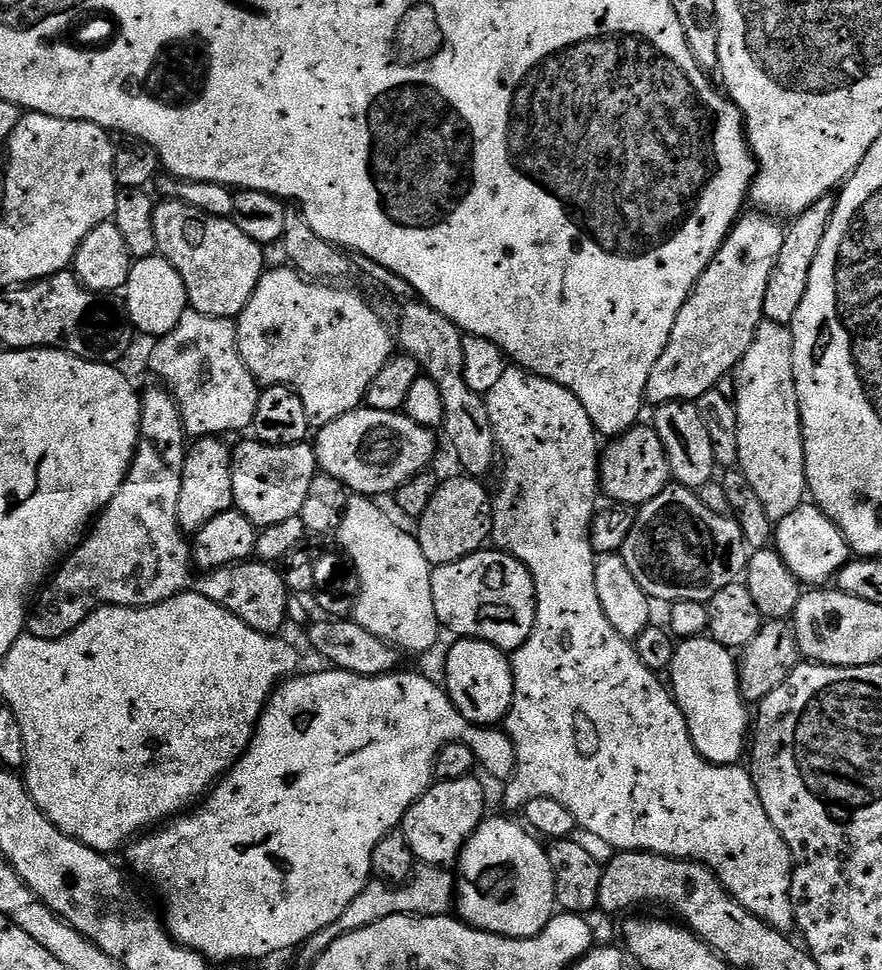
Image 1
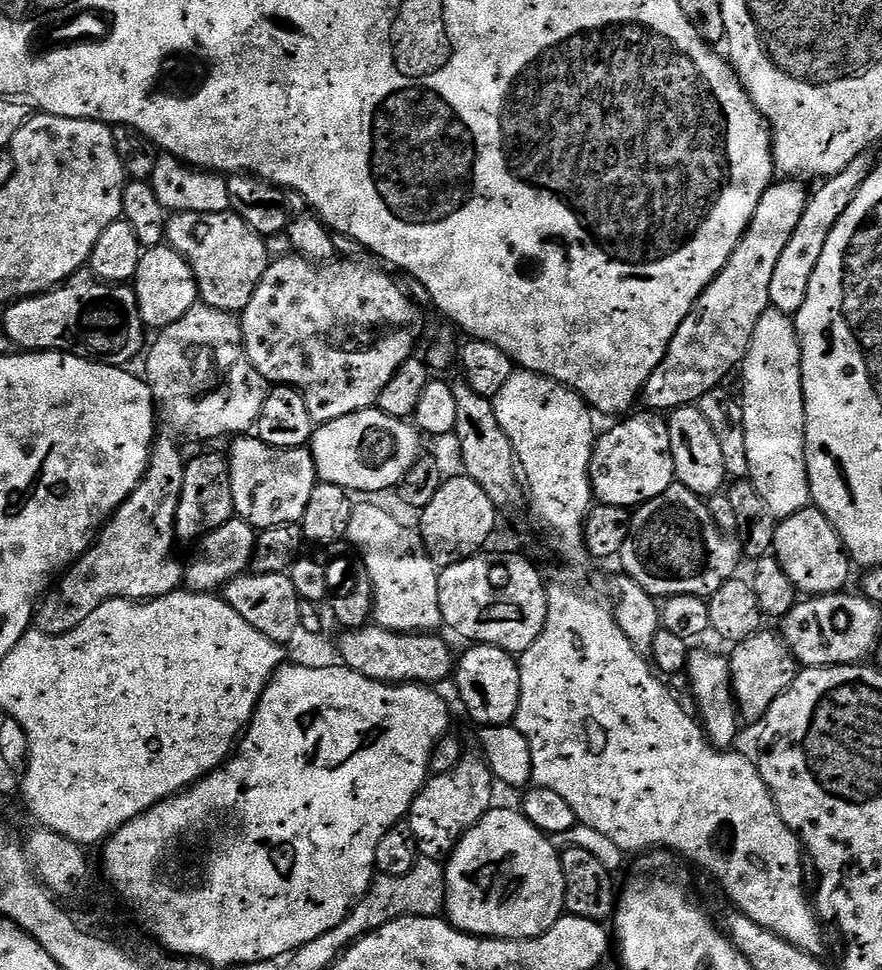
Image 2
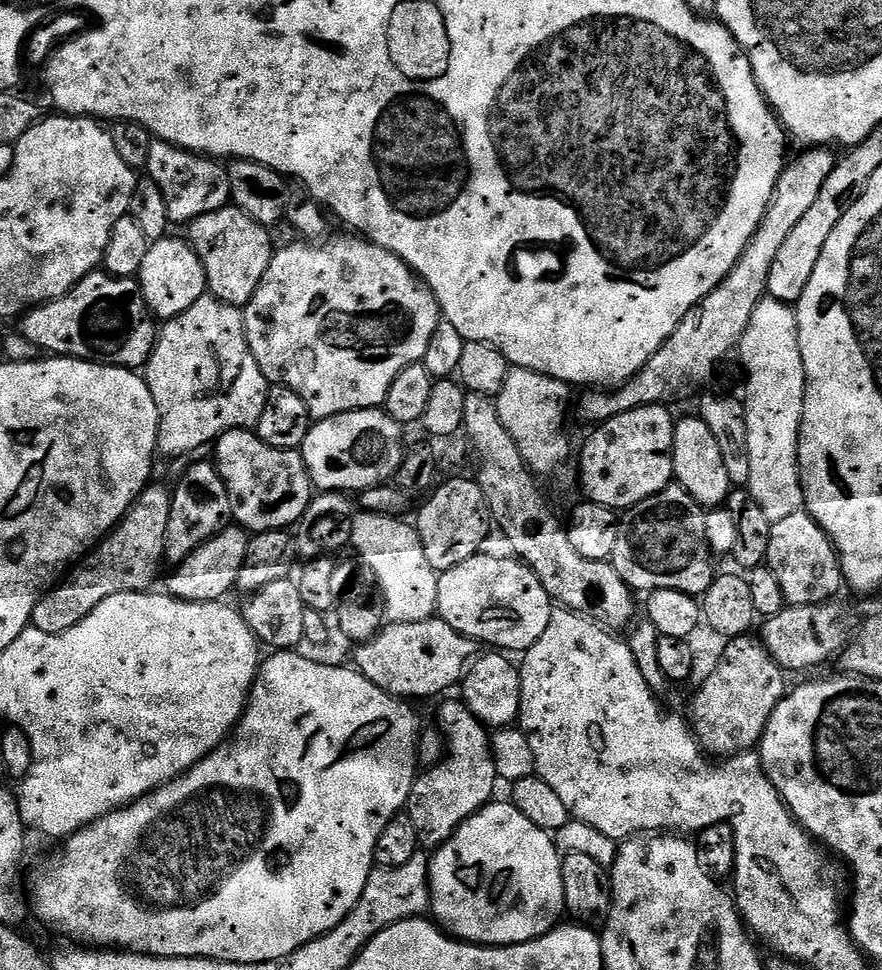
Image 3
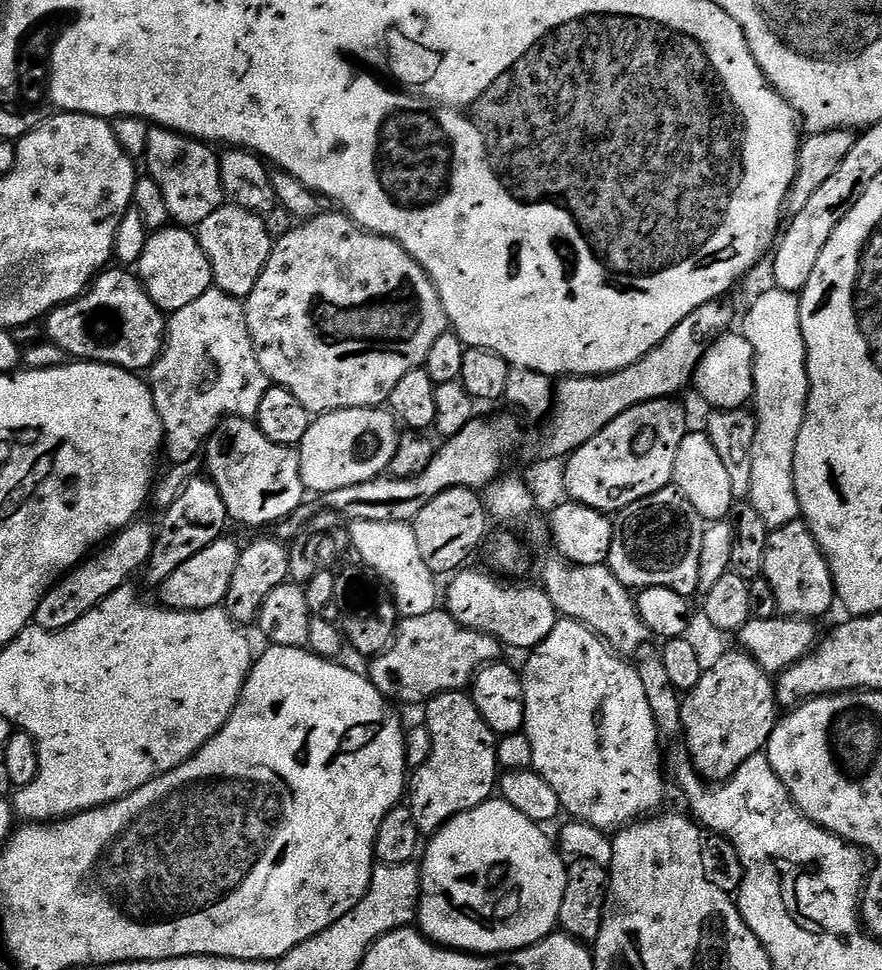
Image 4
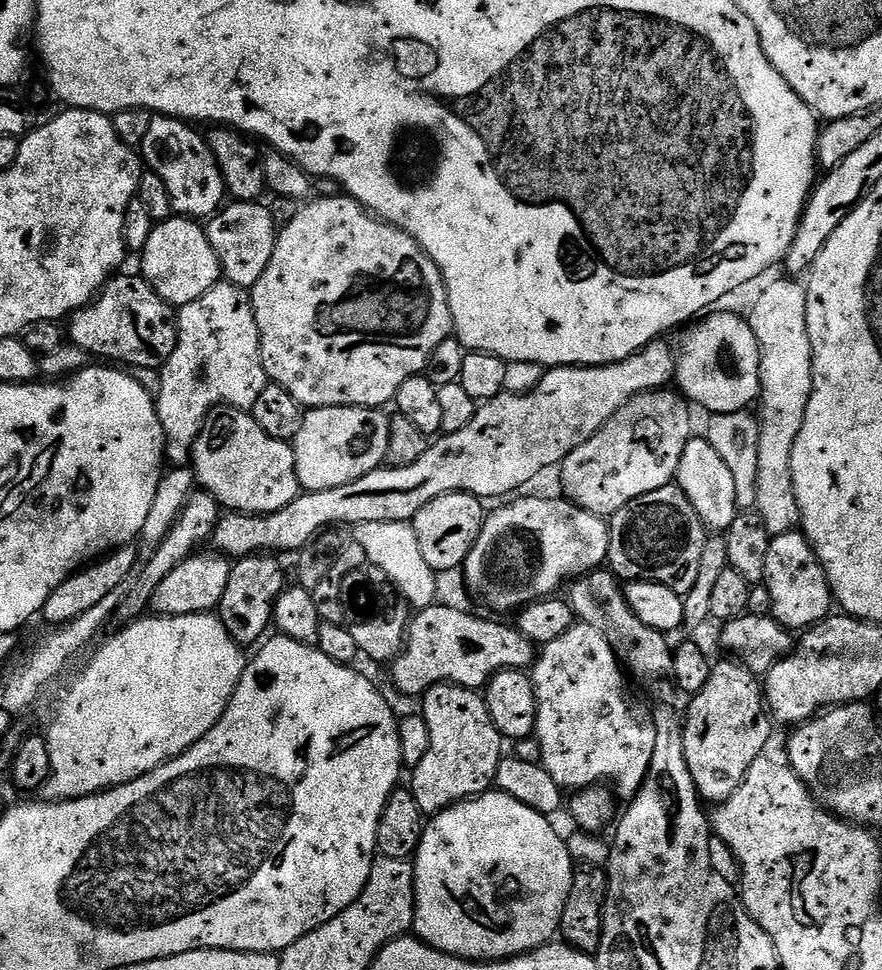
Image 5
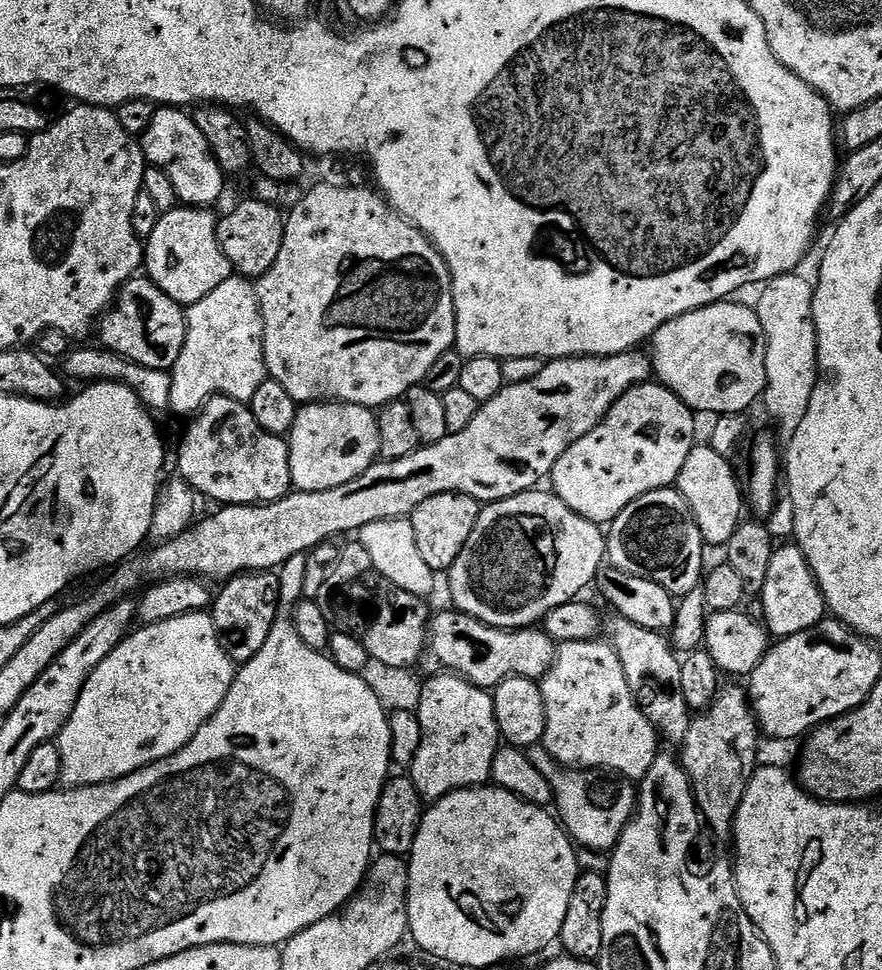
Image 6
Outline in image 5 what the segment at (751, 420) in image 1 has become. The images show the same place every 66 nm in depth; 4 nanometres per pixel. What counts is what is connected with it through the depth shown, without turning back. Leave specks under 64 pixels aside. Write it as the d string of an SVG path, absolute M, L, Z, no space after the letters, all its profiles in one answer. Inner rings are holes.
M799 279L776 280L768 284L756 296L752 304L752 313L746 319L758 338L760 347L760 399L758 401L758 419L760 437L758 438L758 478L757 502L755 511L761 524L770 537L778 534L794 532L800 528L800 511L798 498L794 494L794 482L790 470L790 458L794 450L794 438L798 438L798 430L802 430L802 418L806 418L806 406L812 393L812 347L810 334L806 330L806 294L807 287L800 284Z

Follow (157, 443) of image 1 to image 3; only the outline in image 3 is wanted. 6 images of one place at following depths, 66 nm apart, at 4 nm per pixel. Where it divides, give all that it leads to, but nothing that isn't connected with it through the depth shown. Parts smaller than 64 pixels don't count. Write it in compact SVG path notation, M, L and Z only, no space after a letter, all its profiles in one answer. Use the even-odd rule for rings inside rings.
M167 487L145 488L119 524L67 573L66 578L41 596L32 611L31 627L42 630L42 634L62 634L82 622L98 602L114 594L149 591L160 576L160 567L166 564L164 531L171 505L172 494Z

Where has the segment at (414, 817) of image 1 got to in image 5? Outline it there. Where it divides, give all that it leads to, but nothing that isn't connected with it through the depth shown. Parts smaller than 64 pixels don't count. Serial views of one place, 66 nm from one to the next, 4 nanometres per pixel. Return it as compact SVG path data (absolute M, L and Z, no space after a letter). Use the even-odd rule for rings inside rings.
M436 684L424 693L422 703L422 715L430 730L430 750L426 750L426 758L422 758L422 762L418 762L418 766L411 769L410 791L414 802L418 802L420 811L425 817L431 818L462 800L484 795L495 785L498 766L506 752L506 741L494 726L490 710L477 689L463 688L457 684Z

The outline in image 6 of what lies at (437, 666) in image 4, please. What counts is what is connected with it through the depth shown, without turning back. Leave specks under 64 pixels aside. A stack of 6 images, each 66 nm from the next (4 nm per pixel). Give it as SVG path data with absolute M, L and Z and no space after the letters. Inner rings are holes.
M449 610L431 617L426 652L444 667L441 669L445 673L462 676L479 688L495 690L511 676L543 680L556 660L557 647L543 627L495 628L478 622L478 618L470 618L465 612Z

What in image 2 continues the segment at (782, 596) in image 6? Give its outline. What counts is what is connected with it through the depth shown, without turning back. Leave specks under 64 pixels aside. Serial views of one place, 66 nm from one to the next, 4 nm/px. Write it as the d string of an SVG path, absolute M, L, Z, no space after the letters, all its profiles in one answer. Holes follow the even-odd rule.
M815 506L798 510L798 514L790 514L777 523L771 551L797 593L811 598L834 596L847 589L849 554L832 523Z

